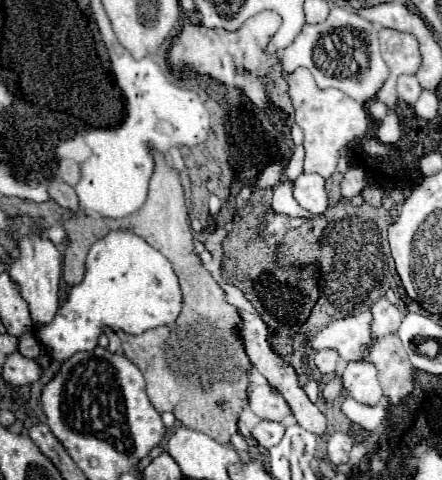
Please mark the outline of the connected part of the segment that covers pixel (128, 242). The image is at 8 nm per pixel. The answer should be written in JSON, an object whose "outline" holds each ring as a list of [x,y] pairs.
{"outline":[[[118,229],[92,245],[86,257],[84,279],[72,285],[54,321],[34,329],[34,337],[48,349],[54,361],[62,363],[78,351],[92,351],[104,327],[140,335],[148,329],[174,323],[180,311],[182,291],[172,263],[140,235]]]}

